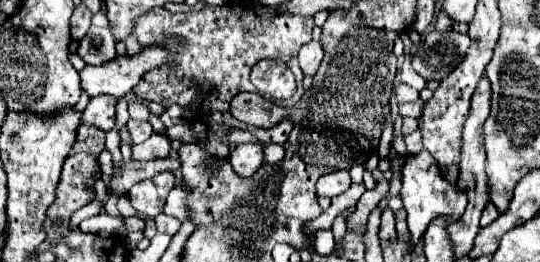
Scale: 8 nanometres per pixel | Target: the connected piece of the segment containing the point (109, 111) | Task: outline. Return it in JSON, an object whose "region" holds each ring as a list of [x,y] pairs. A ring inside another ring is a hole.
{"region":[[[109,95],[91,97],[89,105],[83,111],[81,121],[95,125],[103,131],[111,131],[115,127],[115,107],[117,107],[117,99],[113,99]]]}

